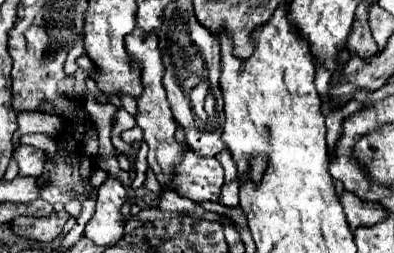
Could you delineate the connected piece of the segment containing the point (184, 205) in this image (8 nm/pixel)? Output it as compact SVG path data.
M162 186L162 192L160 192L160 204L158 204L158 210L160 212L176 212L176 214L184 214L184 216L192 216L192 218L204 218L204 220L210 220L210 222L220 222L222 226L232 226L234 230L238 230L236 222L224 214L216 214L216 212L208 212L204 210L200 204L192 202L192 200L186 200L182 196L178 196L176 192L172 192L170 188L164 188Z

